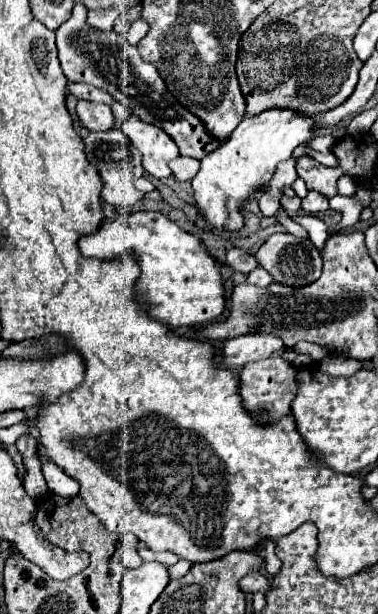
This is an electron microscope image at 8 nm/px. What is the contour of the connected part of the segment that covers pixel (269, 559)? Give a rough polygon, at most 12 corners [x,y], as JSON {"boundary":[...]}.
{"boundary":[[265,541],[262,556],[268,574],[276,576],[281,567],[275,543]]}

